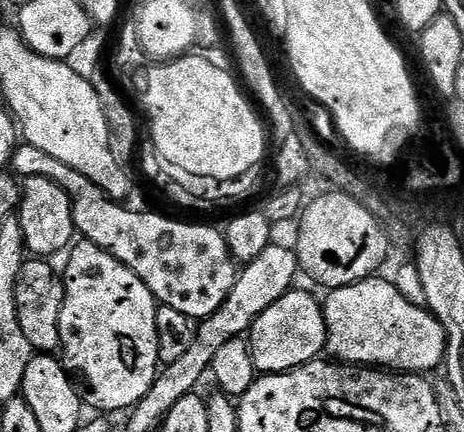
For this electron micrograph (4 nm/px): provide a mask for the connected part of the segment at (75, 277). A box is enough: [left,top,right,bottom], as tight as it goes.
[60,241,160,413]

